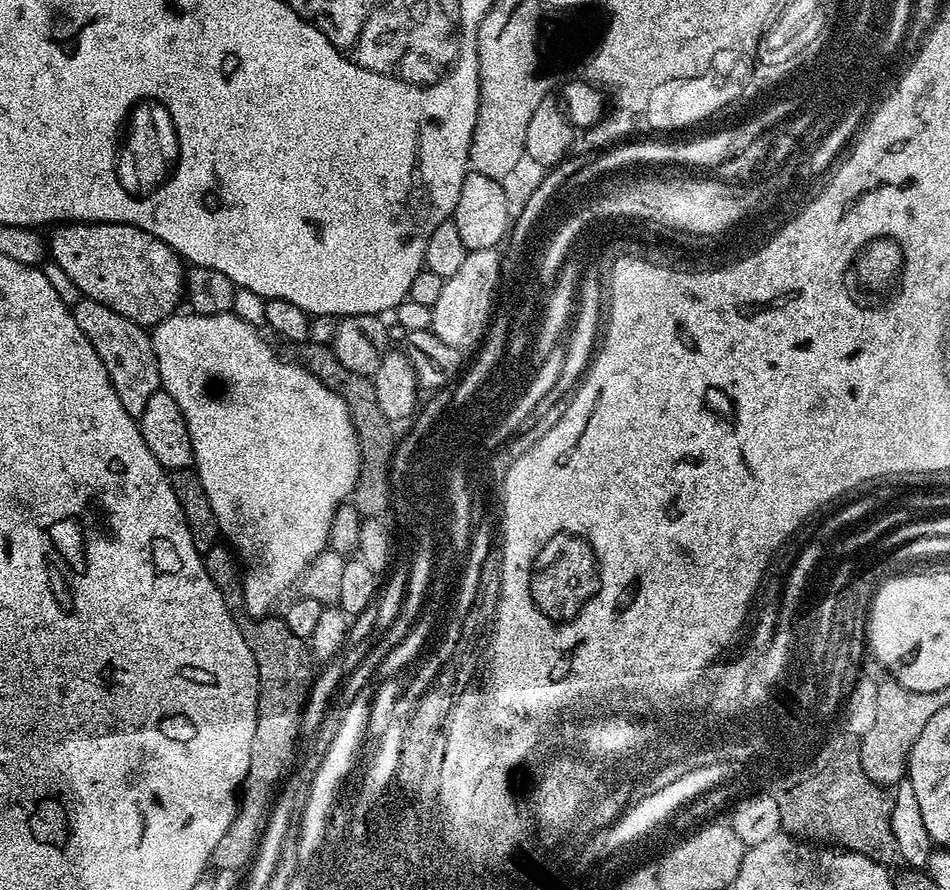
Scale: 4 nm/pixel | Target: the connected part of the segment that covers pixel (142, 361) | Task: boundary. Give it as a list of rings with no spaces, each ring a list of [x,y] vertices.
[[[87,298],[80,299],[74,305],[72,317],[74,322],[78,322],[78,330],[82,330],[86,338],[90,338],[90,346],[94,346],[98,358],[102,358],[102,366],[106,366],[106,374],[110,374],[110,382],[118,394],[118,402],[122,402],[122,410],[126,410],[126,414],[133,418],[139,418],[142,410],[146,410],[146,402],[150,402],[154,393],[161,391],[158,358],[154,354],[151,335],[141,325],[130,322],[130,318],[122,318],[122,314],[110,310],[110,306],[102,306],[102,302]]]

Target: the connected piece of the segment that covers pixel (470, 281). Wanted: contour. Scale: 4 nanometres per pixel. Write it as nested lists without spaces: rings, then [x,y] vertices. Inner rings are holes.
[[[496,248],[468,251],[462,261],[462,267],[456,273],[446,277],[442,286],[442,295],[430,310],[430,331],[446,346],[461,350],[475,349],[480,337],[481,324],[488,311],[488,300],[491,300],[492,285],[499,272],[501,253]]]

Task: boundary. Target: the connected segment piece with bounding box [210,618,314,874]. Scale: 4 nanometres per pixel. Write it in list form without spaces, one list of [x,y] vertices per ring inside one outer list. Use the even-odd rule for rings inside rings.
[[[244,618],[239,621],[242,634],[254,654],[258,666],[258,706],[254,742],[250,742],[250,770],[246,774],[242,791],[226,834],[214,846],[210,861],[213,869],[243,873],[251,865],[259,850],[260,840],[268,828],[274,799],[272,789],[292,754],[292,739],[296,732],[297,716],[305,708],[314,683],[314,659],[305,637],[290,630],[287,619]]]

